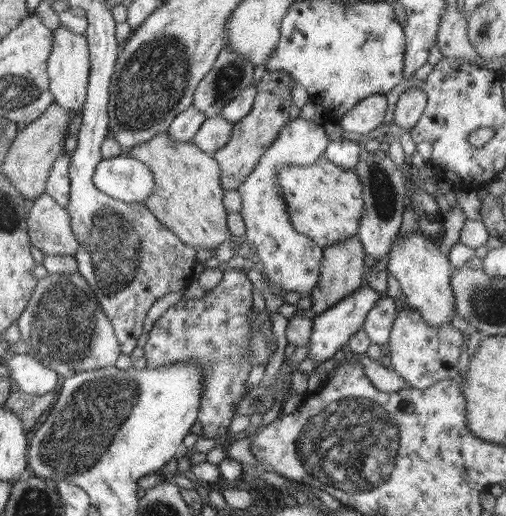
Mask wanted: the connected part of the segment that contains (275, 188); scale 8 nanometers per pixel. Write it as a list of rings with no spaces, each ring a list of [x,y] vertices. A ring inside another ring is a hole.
[[[302,117],[289,119],[267,153],[261,156],[255,170],[238,188],[242,198],[239,214],[246,224],[245,236],[248,236],[247,242],[251,245],[256,261],[276,286],[287,292],[299,292],[302,298],[309,296],[319,282],[323,247],[292,227],[276,174],[281,167],[287,165],[312,165],[319,157],[323,157],[329,144],[331,139],[325,133],[323,124]]]

